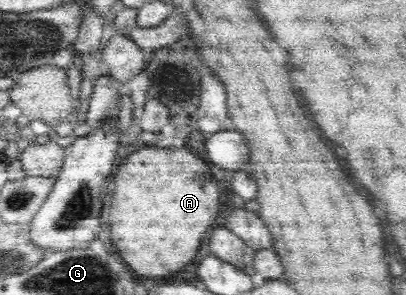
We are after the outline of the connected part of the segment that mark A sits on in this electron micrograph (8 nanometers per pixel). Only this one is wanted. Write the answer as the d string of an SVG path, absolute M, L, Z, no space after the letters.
M147 145L135 148L124 158L115 176L109 181L115 182L111 212L109 212L109 232L111 240L121 252L123 262L141 276L163 278L173 272L183 270L199 252L201 240L219 215L219 187L215 184L211 170L203 157L190 148L157 148Z

